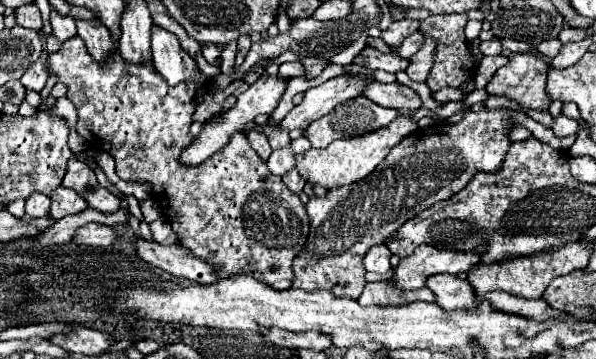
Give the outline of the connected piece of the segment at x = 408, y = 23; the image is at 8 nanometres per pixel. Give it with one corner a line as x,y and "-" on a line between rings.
404,18
404,20
398,20
394,22
388,30
382,32
382,40
392,46
392,48
398,48
402,44
402,40
406,36
410,36
412,32
418,30
418,20
410,20
410,18

